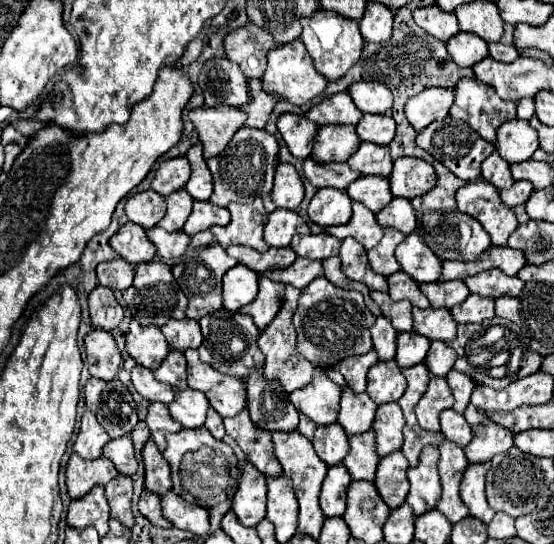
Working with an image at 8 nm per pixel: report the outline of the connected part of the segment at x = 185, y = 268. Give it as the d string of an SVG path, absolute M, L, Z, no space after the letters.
M218 243L216 245L208 245L208 247L200 247L198 251L194 251L190 257L182 259L180 263L176 263L172 267L174 279L178 281L180 289L186 293L188 297L188 307L186 307L186 317L188 319L202 319L208 313L214 313L218 309L222 309L222 275L236 265L236 259L230 257Z

